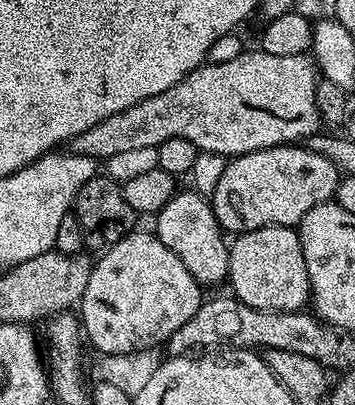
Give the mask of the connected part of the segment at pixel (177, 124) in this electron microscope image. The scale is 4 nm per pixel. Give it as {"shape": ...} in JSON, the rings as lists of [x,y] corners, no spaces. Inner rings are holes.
{"shape":[[[244,50],[237,58],[232,58],[229,62],[221,62],[218,65],[204,63],[191,74],[187,74],[187,78],[175,82],[175,86],[171,86],[171,90],[163,90],[163,94],[155,94],[155,98],[147,98],[135,106],[127,106],[127,110],[119,110],[119,114],[111,114],[111,118],[103,118],[103,122],[91,126],[91,130],[76,136],[71,141],[71,149],[73,148],[73,152],[77,156],[90,156],[93,160],[109,160],[112,156],[125,156],[128,152],[145,152],[148,148],[149,151],[155,150],[160,144],[167,142],[167,138],[187,138],[187,142],[191,142],[202,152],[214,152],[220,156],[232,158],[243,154],[251,154],[255,150],[274,148],[280,144],[305,142],[310,135],[318,131],[321,124],[321,115],[317,113],[317,107],[315,106],[315,90],[317,89],[318,79],[319,69],[312,55],[296,56],[290,54],[279,58],[275,54],[267,54],[260,50],[254,50],[254,52]]]}

